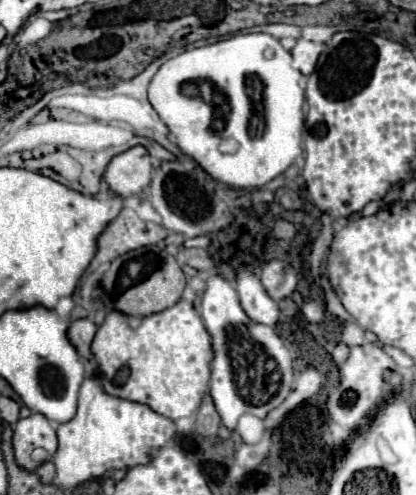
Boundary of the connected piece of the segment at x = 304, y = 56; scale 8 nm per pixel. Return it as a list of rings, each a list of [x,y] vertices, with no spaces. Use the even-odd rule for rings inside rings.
[[[298,39],[296,47],[292,49],[292,57],[294,57],[294,67],[298,71],[302,71],[304,75],[310,75],[314,71],[314,65],[318,61],[322,53],[322,45],[320,43],[312,43],[306,39]]]

